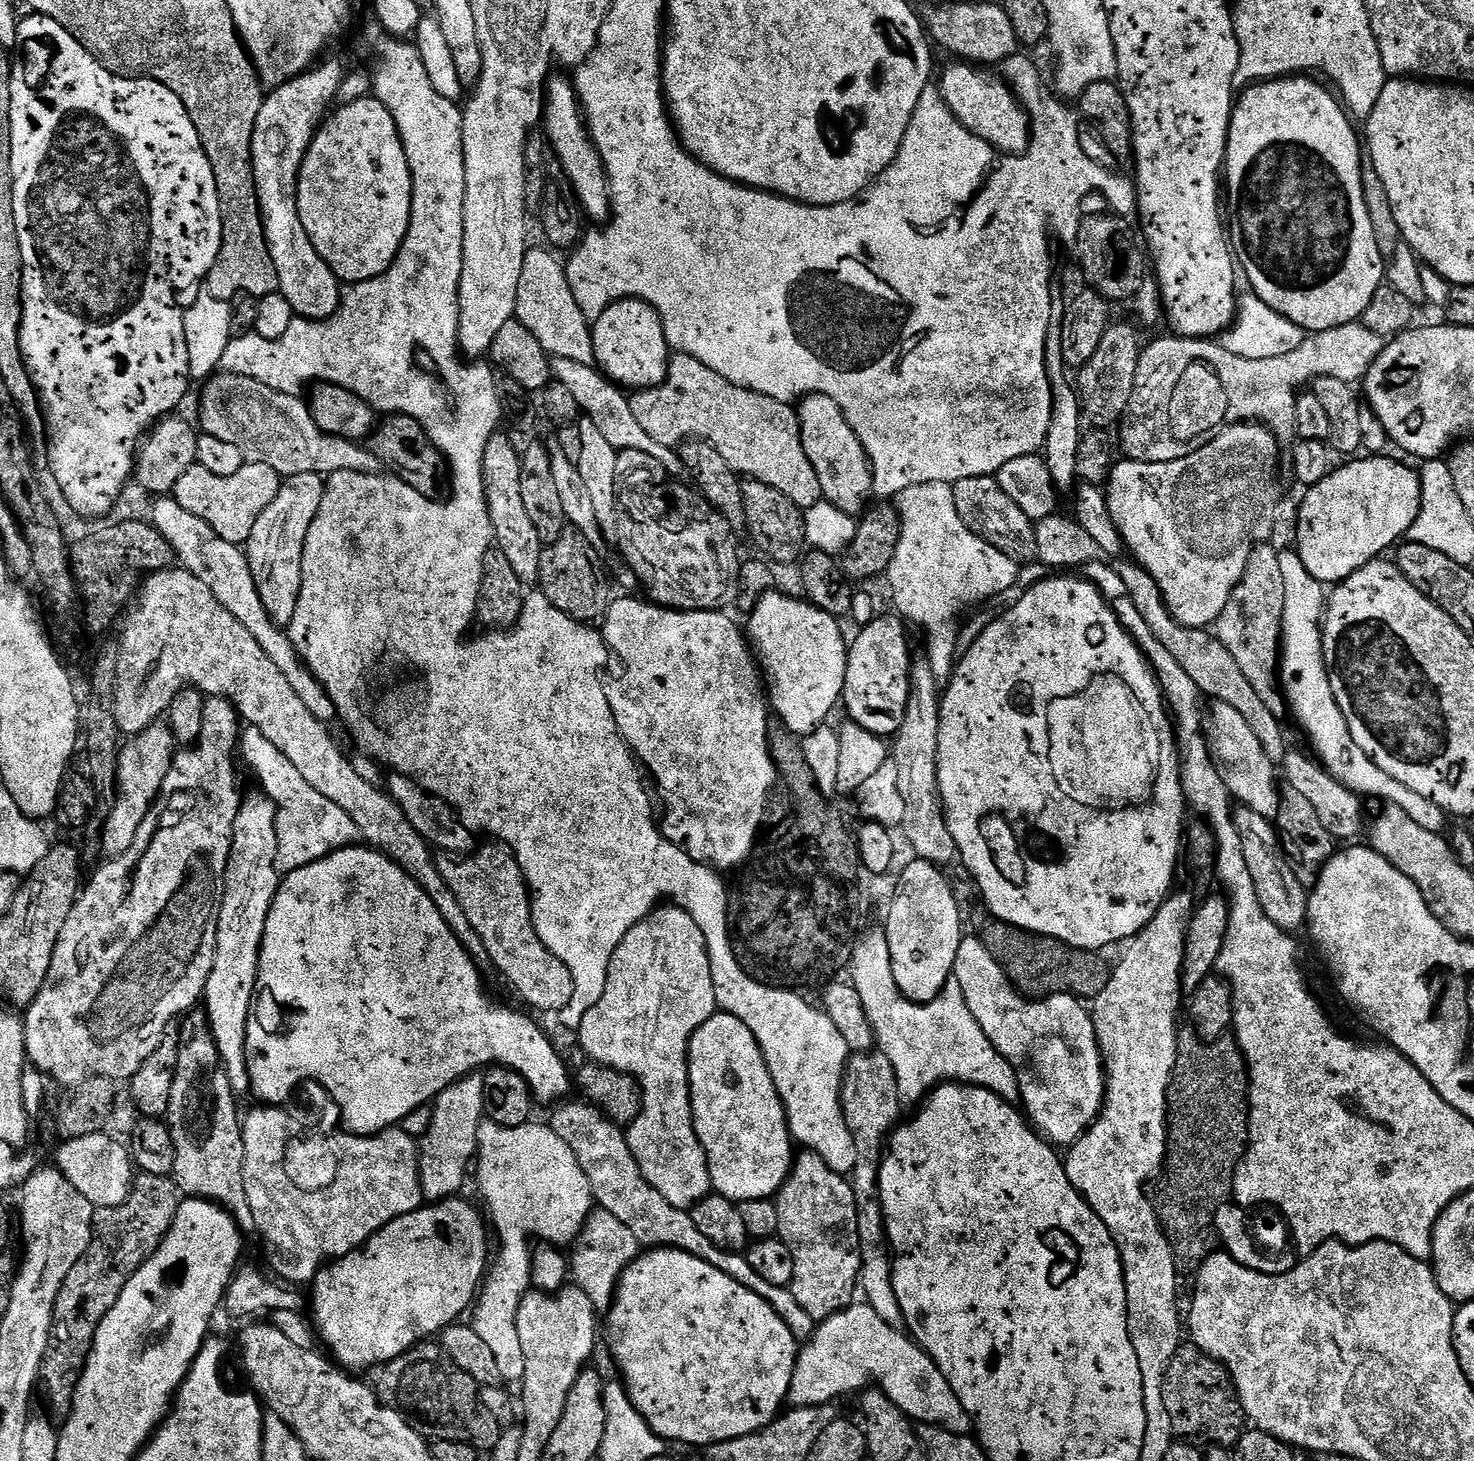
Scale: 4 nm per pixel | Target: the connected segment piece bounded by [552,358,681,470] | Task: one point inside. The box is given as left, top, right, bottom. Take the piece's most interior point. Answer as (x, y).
(601, 401)

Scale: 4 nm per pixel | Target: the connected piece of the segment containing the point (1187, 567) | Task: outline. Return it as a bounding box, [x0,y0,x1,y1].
[1106,422,1281,629]

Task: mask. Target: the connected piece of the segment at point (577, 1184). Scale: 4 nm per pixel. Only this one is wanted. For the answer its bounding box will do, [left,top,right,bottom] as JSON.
[470,1118,594,1382]

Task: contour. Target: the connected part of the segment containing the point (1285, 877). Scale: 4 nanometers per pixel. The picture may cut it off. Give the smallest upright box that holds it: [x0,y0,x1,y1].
[1232,806,1308,934]

